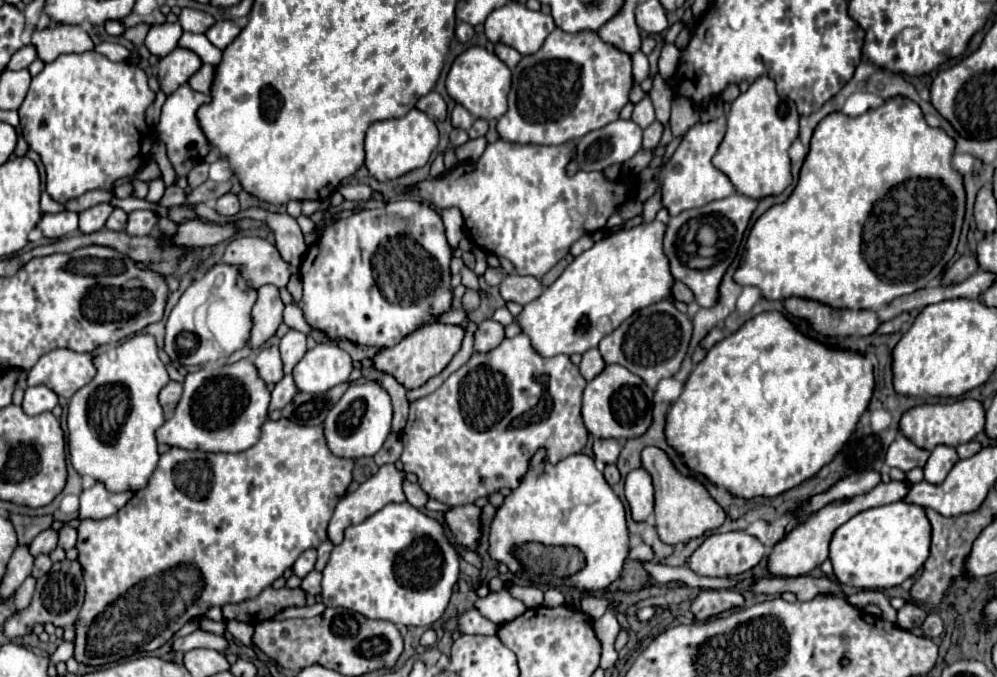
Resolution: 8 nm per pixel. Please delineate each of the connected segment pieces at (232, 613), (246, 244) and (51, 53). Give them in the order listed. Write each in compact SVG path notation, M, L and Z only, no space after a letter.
M266 588L260 596L252 600L244 600L240 604L226 604L222 606L226 620L240 620L256 626L258 622L272 620L278 612L292 608L292 606L306 606L306 592L302 588Z
M234 238L226 248L222 262L238 266L238 278L250 290L258 290L264 284L282 288L288 284L288 278L294 272L294 268L280 258L276 246L272 246L264 238Z
M54 26L44 30L34 30L32 46L38 52L38 58L48 64L56 60L60 54L82 54L94 50L94 42L82 26Z

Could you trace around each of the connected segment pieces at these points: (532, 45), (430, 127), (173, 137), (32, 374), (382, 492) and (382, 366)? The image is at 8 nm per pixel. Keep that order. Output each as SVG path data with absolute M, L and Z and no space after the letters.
M508 2L486 18L486 38L516 48L522 56L536 54L544 38L556 28L550 14L528 10L520 2Z
M412 108L406 116L402 118L392 118L392 120L382 120L374 122L368 132L366 132L366 168L372 178L378 182L394 180L414 168L422 168L428 160L434 148L438 146L438 128L436 124L420 110Z
M182 84L174 94L170 94L162 106L162 116L160 116L160 122L156 126L158 130L158 138L166 144L166 152L168 152L168 158L172 162L172 168L176 172L176 176L180 178L186 178L188 172L198 166L206 154L210 152L210 142L206 140L200 124L198 124L198 118L196 118L196 110L202 106L202 104L208 104L212 98L208 94L200 94L200 92L194 92L188 88L188 84Z
M56 348L36 362L36 366L28 372L26 384L44 384L52 388L58 396L72 398L76 390L86 386L96 376L96 366L92 366L92 358L94 354L88 352Z
M384 464L384 466L380 466L380 470L372 478L368 478L364 484L360 484L358 490L340 498L340 502L334 508L330 526L328 526L328 538L332 540L332 544L342 542L344 528L364 522L366 518L370 518L372 514L376 514L378 510L382 510L390 502L404 502L406 500L404 498L404 482L406 482L406 472L404 470L398 470L394 464Z
M440 322L426 324L420 330L408 334L396 346L380 350L376 356L372 356L372 362L374 362L376 370L392 374L404 388L408 388L408 390L410 388L420 388L432 376L438 376L448 366L448 362L452 360L452 356L460 350L462 338L464 338L464 330L458 328L458 326L440 324Z

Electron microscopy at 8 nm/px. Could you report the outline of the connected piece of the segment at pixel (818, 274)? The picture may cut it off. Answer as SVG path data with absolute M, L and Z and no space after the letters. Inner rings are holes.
M904 96L888 98L882 106L872 108L856 118L850 118L842 112L828 114L814 130L814 136L810 142L810 152L804 160L804 166L800 170L800 180L792 192L792 196L784 204L776 204L770 210L766 210L752 226L748 240L746 240L746 254L740 262L740 268L734 274L734 280L740 286L748 286L748 284L758 286L762 290L762 296L766 296L770 300L802 296L802 298L830 304L834 308L850 308L850 310L880 310L882 306L886 306L888 302L892 302L898 296L904 296L914 290L930 286L938 278L938 274L946 268L946 264L952 260L958 240L960 240L964 214L966 214L964 176L952 168L952 154L954 154L954 140L942 128L928 126L920 106ZM916 178L930 180L932 184L914 184ZM892 266L900 266L900 272L890 272L890 270L894 270Z

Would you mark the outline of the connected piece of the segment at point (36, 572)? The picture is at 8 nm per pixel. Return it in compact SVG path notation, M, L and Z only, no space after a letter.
M40 554L40 556L36 556L34 558L34 568L32 568L32 576L38 580L38 578L42 578L48 570L50 570L50 566L52 566L52 560L46 556L46 554Z

